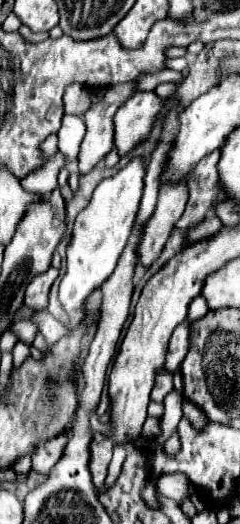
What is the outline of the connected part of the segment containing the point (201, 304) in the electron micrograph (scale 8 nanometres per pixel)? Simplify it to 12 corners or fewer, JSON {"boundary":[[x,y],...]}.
{"boundary":[[197,296],[189,304],[187,320],[193,322],[207,314],[205,298]]}

